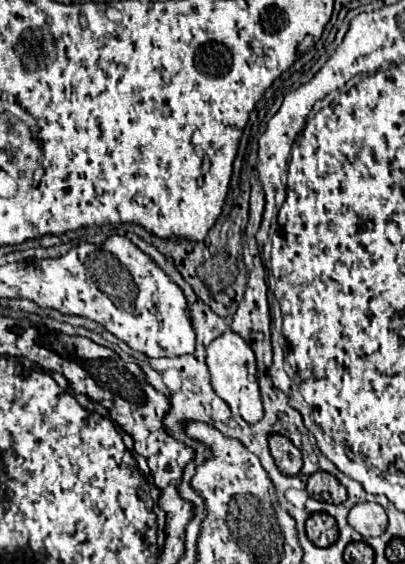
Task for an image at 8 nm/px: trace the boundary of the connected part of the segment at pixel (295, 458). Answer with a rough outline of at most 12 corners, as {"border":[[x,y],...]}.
{"border":[[271,436],[271,456],[285,476],[303,468],[301,452],[285,436]]}

